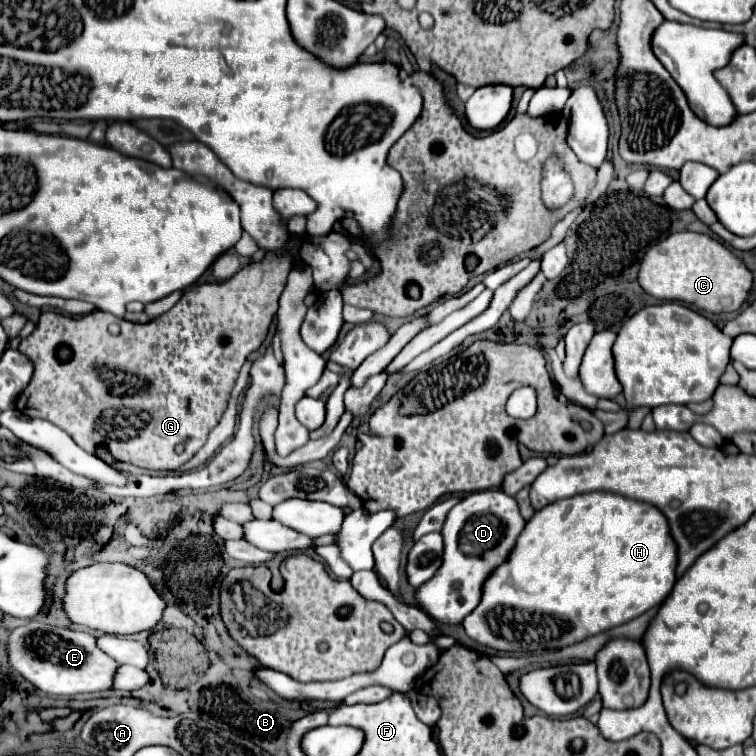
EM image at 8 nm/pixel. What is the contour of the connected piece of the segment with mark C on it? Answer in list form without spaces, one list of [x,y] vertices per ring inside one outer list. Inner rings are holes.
[[[677,232],[647,250],[639,270],[639,284],[655,298],[679,300],[703,312],[723,314],[741,308],[753,286],[753,274],[741,258],[715,238],[697,232]]]

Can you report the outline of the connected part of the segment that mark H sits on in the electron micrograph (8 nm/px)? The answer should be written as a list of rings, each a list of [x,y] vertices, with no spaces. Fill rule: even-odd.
[[[589,492],[589,494],[577,494],[573,498],[565,498],[557,500],[549,506],[545,506],[543,510],[539,510],[525,526],[523,536],[519,536],[519,542],[515,546],[515,550],[511,552],[511,558],[499,566],[499,570],[495,570],[495,574],[491,574],[491,578],[485,582],[485,592],[481,598],[481,604],[463,618],[463,628],[467,632],[469,638],[477,640],[483,646],[489,646],[493,650],[499,652],[513,652],[513,654],[527,654],[527,652],[537,652],[539,650],[553,650],[553,648],[563,648],[575,642],[585,640],[587,636],[595,636],[599,632],[611,630],[615,626],[621,626],[637,616],[641,616],[643,612],[659,606],[667,594],[671,592],[673,584],[675,584],[675,566],[677,566],[677,544],[671,536],[669,530],[669,522],[665,518],[663,512],[659,512],[653,504],[647,502],[639,502],[639,500],[631,500],[613,492]]]

